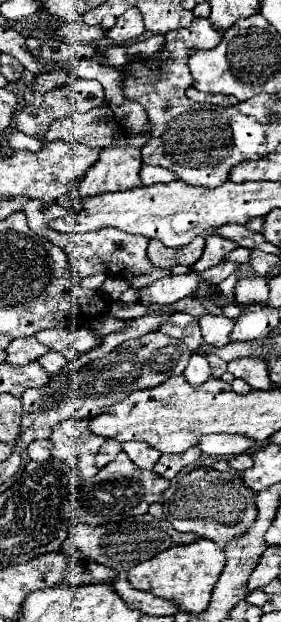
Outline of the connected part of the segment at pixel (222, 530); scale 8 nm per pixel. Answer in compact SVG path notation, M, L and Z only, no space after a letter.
M205 467L193 469L177 479L165 491L163 499L163 517L173 525L175 531L195 533L199 537L211 539L221 549L243 537L257 519L255 495L233 471L217 471Z

